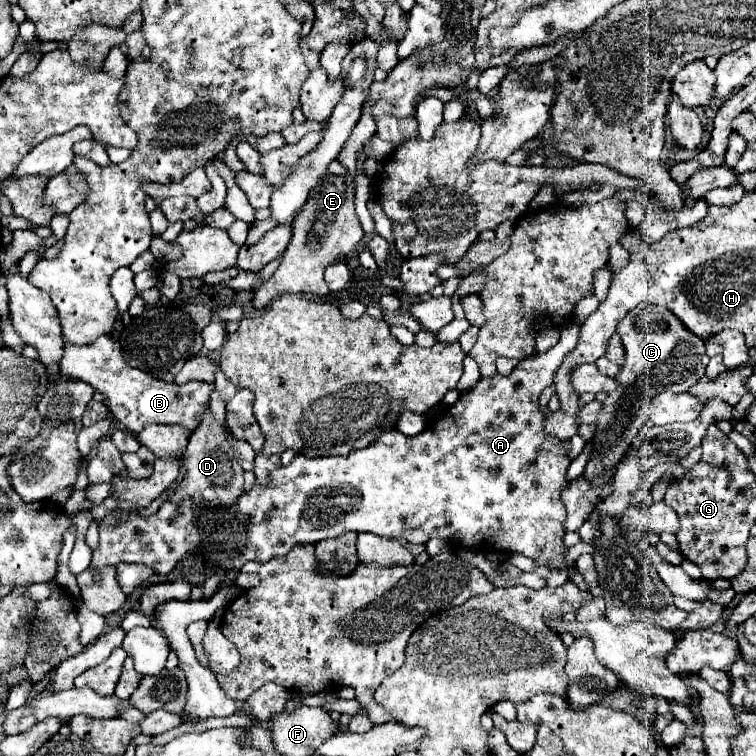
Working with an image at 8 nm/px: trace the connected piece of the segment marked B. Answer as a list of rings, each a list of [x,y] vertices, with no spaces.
[[[102,336],[90,346],[72,346],[66,342],[60,370],[64,376],[84,380],[94,386],[94,390],[106,394],[114,418],[132,432],[140,432],[148,424],[180,424],[192,432],[196,422],[200,422],[200,410],[208,406],[212,394],[212,384],[208,382],[186,382],[180,386],[174,382],[158,380],[150,372],[128,366],[122,358],[120,344],[110,336]]]

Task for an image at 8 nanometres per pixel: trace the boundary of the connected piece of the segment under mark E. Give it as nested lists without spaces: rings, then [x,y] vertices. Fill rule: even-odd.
[[[338,160],[332,162],[332,166],[328,166],[328,170],[322,174],[318,186],[312,188],[312,194],[308,198],[312,198],[312,204],[306,202],[306,210],[302,210],[302,214],[292,222],[292,240],[286,252],[282,254],[282,264],[272,274],[272,278],[256,290],[256,296],[252,300],[256,310],[266,308],[280,294],[288,292],[326,296],[330,290],[324,282],[324,268],[332,264],[336,258],[346,256],[350,250],[354,250],[364,236],[360,220],[354,212],[354,180]]]

